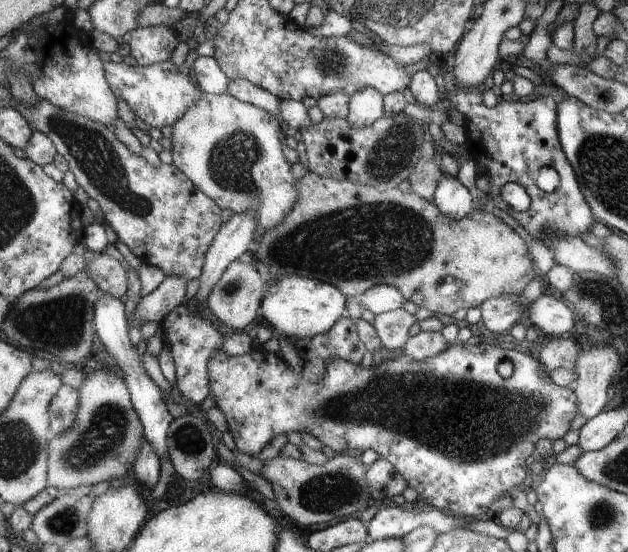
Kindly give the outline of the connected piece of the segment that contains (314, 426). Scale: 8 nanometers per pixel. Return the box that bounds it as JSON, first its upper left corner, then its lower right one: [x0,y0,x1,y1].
[208,340,578,520]

